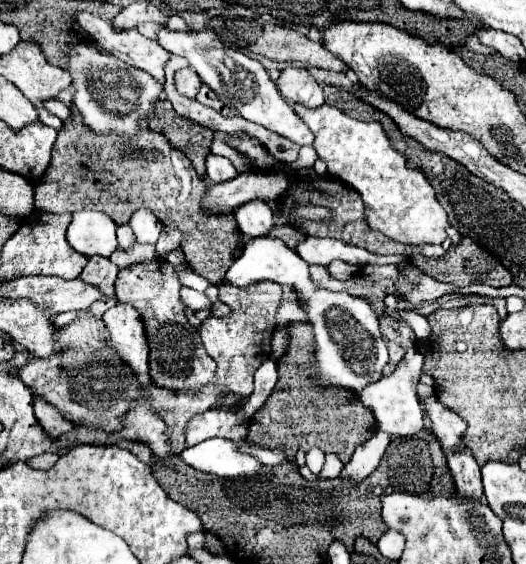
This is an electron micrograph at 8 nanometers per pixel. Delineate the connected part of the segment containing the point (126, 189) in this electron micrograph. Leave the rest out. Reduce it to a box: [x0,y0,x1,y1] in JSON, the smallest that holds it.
[34,109,242,283]

